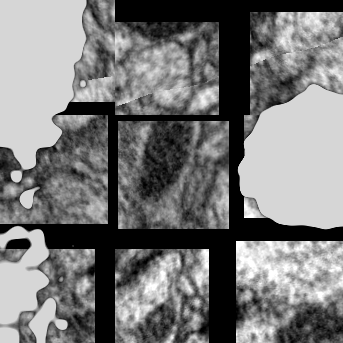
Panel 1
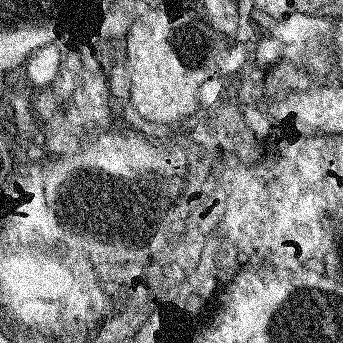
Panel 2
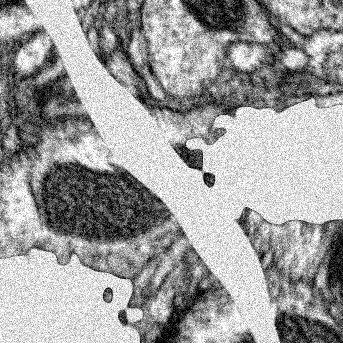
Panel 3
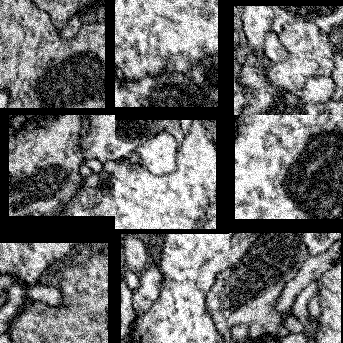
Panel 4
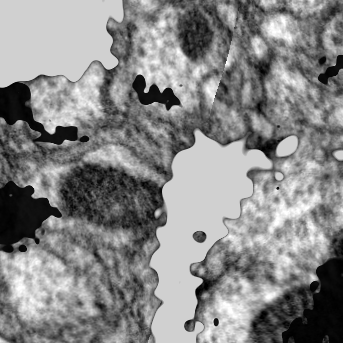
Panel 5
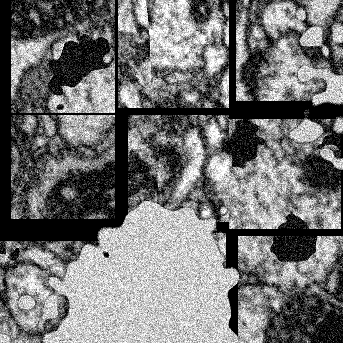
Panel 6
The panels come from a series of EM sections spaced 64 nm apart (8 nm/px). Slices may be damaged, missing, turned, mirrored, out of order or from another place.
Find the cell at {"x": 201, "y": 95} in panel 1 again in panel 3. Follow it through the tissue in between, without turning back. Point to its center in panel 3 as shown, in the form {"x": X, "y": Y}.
{"x": 249, "y": 57}

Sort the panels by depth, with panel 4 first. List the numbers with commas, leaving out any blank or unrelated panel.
4, 1, 6, 5, 2, 3

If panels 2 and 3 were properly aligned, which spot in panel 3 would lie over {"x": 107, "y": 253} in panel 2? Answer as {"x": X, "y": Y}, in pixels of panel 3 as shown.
{"x": 91, "y": 246}

